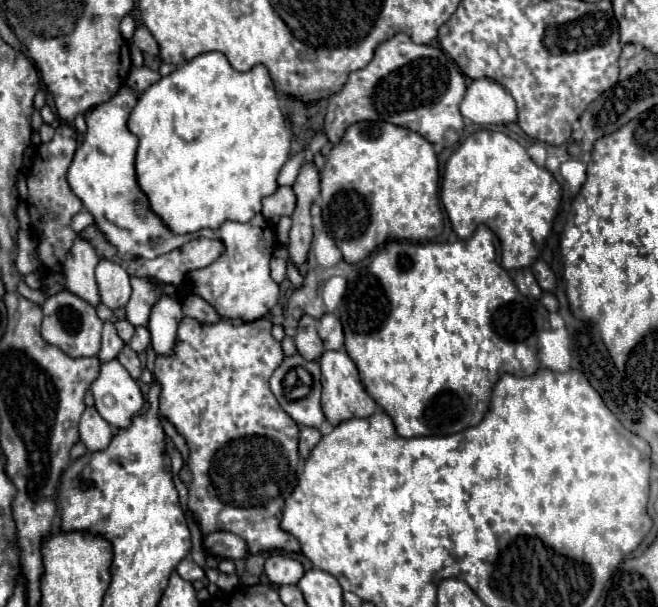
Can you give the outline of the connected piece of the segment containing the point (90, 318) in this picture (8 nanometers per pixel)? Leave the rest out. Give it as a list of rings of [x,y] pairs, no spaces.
[[[57,292],[49,296],[43,304],[43,326],[41,326],[43,340],[49,342],[51,346],[61,348],[71,358],[97,356],[101,348],[101,330],[103,322],[99,320],[95,308],[71,292]]]

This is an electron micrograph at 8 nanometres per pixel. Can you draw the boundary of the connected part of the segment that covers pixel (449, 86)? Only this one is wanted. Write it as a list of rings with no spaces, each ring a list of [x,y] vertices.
[[[405,34],[377,46],[373,60],[349,74],[343,90],[329,98],[325,114],[325,134],[337,144],[343,132],[361,120],[385,120],[421,134],[435,146],[455,146],[463,134],[459,104],[465,96],[465,80],[449,54],[435,46],[411,42]]]

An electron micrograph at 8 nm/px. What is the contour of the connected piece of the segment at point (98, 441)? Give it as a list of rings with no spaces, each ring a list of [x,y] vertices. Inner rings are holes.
[[[87,408],[83,412],[83,418],[79,422],[79,434],[81,434],[81,442],[87,446],[89,452],[105,450],[113,438],[111,426],[99,416],[95,408]]]

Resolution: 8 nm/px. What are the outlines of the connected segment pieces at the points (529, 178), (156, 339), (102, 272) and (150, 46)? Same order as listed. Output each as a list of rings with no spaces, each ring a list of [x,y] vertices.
[[[479,130],[449,158],[441,202],[459,238],[469,238],[479,224],[487,224],[501,240],[503,268],[521,270],[531,266],[545,248],[561,202],[561,186],[549,170],[539,168],[527,156],[517,140],[503,132]]]
[[[161,298],[151,310],[149,332],[157,356],[171,356],[177,346],[177,330],[183,320],[181,302],[175,298]]]
[[[101,260],[97,270],[95,270],[95,278],[99,284],[99,294],[101,294],[101,302],[111,308],[123,308],[129,302],[131,296],[131,282],[129,282],[129,274],[125,272],[125,268],[121,268],[115,262],[109,260]]]
[[[137,26],[137,30],[133,32],[133,38],[131,38],[131,46],[137,46],[141,52],[147,52],[147,54],[159,54],[157,40],[145,26]]]

